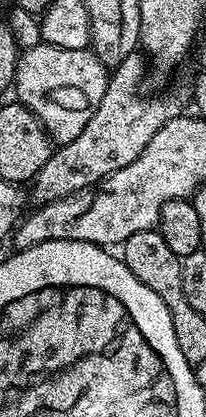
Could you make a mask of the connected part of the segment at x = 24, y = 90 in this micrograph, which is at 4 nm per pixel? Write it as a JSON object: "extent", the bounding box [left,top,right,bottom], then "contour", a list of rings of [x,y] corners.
{"extent":[16,42,109,146],"contour":[[[37,42],[34,48],[24,49],[17,61],[16,99],[39,118],[49,139],[60,146],[83,134],[83,126],[91,122],[91,114],[103,102],[109,78],[105,64],[89,48],[63,50]]]}

